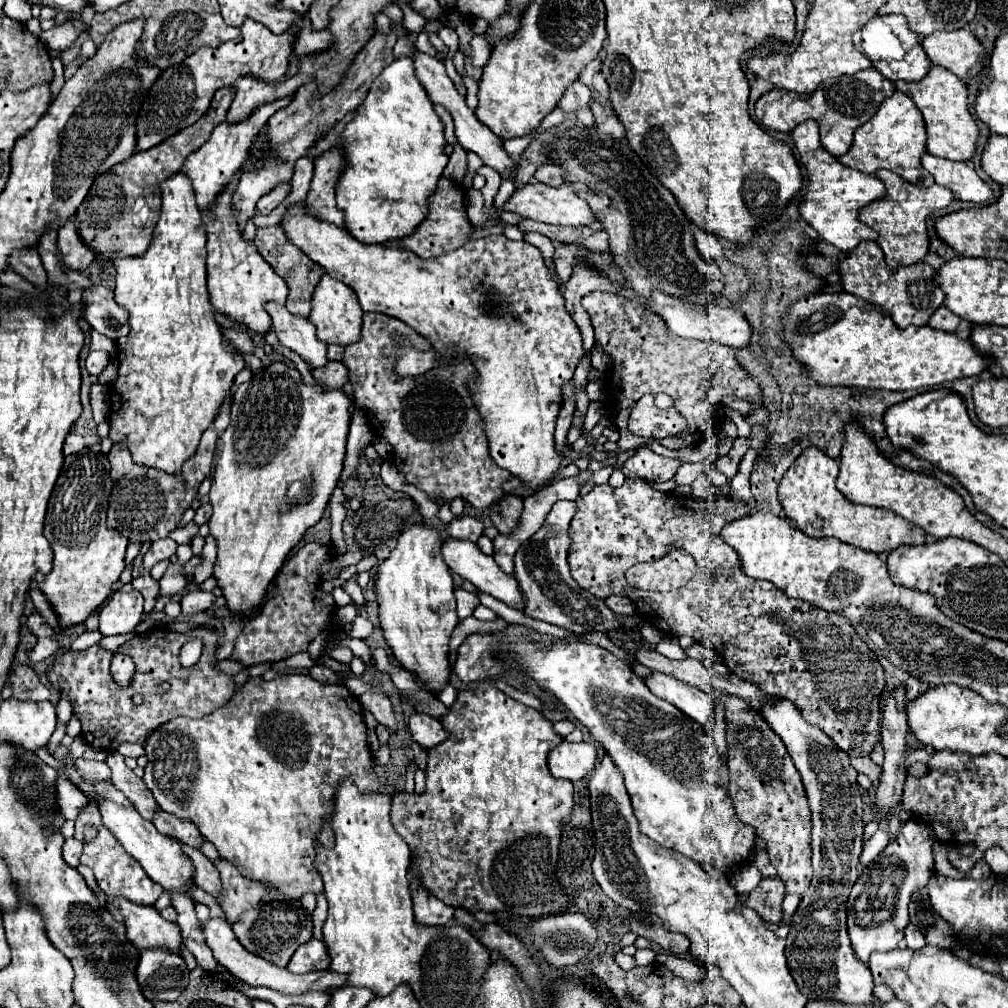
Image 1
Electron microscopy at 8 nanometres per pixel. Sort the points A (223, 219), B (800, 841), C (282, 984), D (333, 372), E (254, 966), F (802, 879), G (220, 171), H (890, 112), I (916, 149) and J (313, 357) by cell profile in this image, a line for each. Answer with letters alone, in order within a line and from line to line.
A
B F
C E
D
G
H I
J

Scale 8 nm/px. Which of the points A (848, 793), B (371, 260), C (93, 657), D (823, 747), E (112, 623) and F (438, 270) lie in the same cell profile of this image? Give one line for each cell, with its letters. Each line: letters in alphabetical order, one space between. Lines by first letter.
A D
B F
C
E

